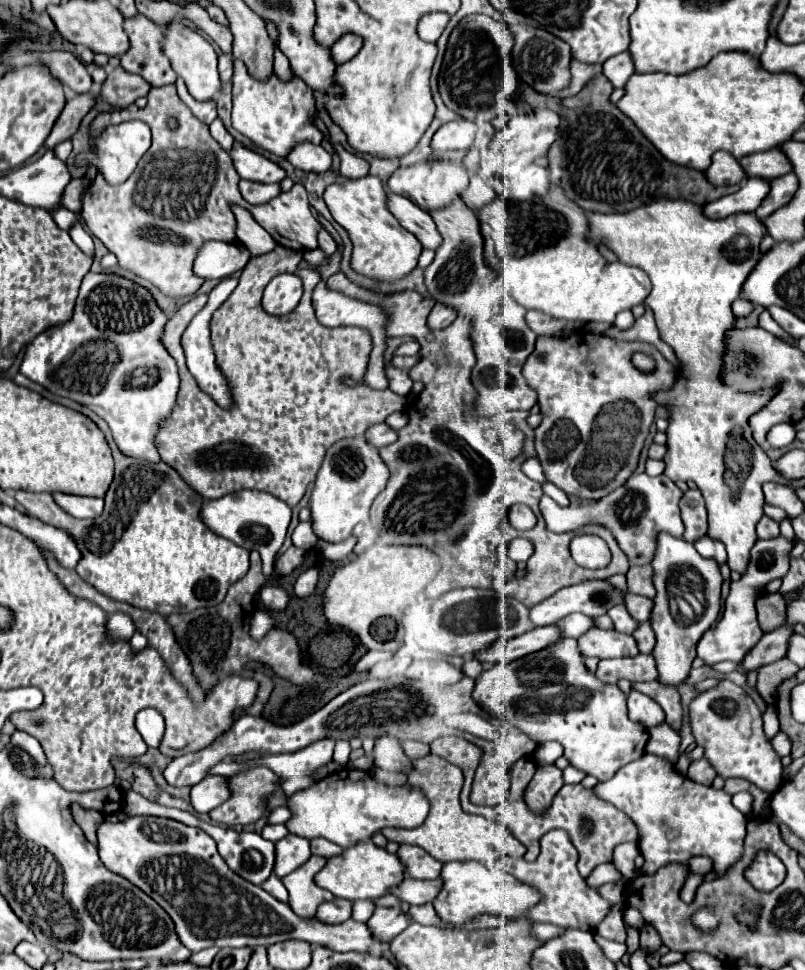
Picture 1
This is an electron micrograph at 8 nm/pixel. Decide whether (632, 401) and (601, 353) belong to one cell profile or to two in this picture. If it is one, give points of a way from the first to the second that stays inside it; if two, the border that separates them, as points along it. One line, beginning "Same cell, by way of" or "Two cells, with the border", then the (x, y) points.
Same cell, by way of (613, 376)

